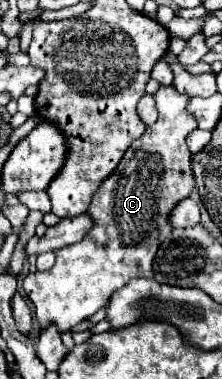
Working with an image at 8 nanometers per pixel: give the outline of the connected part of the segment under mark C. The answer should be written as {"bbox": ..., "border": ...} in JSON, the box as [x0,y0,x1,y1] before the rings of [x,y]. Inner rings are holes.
{"bbox":[22,85,198,333],"border":[[[160,85],[154,101],[160,111],[158,121],[146,127],[144,135],[128,147],[116,171],[104,179],[92,197],[88,213],[94,217],[94,227],[80,243],[58,249],[56,265],[50,271],[26,275],[22,285],[36,307],[38,331],[56,325],[60,333],[66,333],[76,323],[92,317],[110,301],[112,293],[132,279],[150,279],[154,275],[154,255],[172,231],[168,225],[170,211],[194,189],[192,153],[188,151],[186,137],[198,127],[194,115],[186,109],[190,97],[178,93],[174,85]]]}

